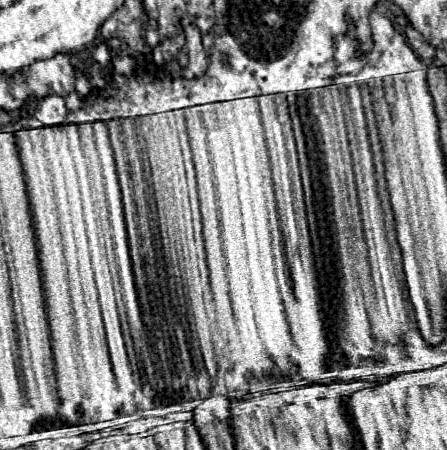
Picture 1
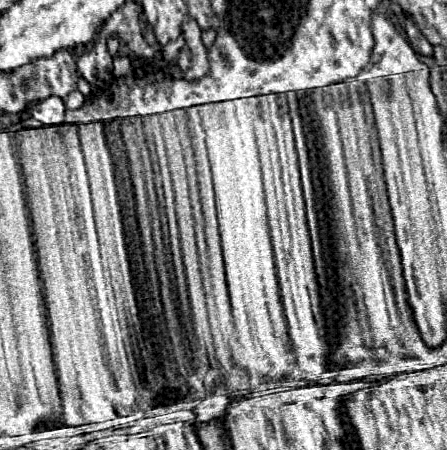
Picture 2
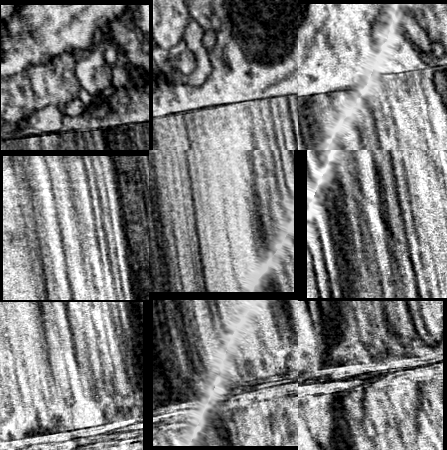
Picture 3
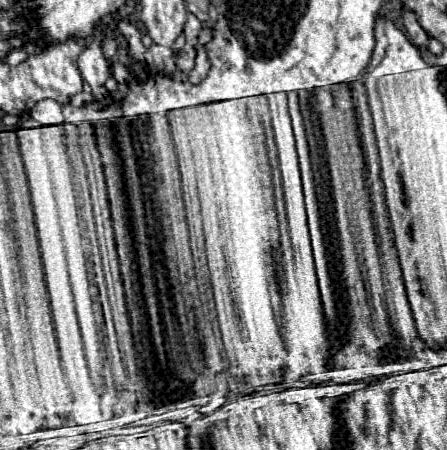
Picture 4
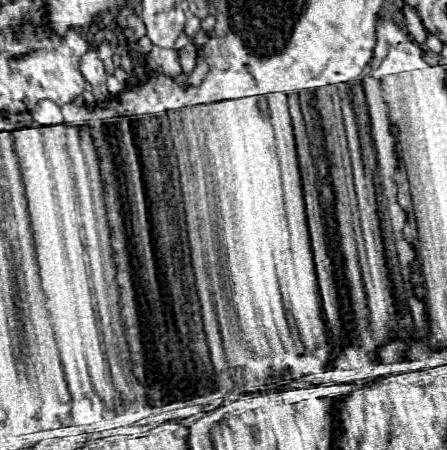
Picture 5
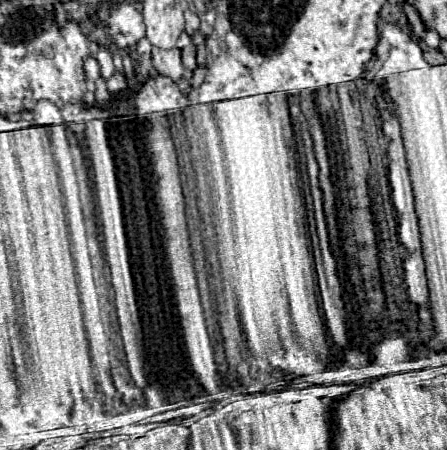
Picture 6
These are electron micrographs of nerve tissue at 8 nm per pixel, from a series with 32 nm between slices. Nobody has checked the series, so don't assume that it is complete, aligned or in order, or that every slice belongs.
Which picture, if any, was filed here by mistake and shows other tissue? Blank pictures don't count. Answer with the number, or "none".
none

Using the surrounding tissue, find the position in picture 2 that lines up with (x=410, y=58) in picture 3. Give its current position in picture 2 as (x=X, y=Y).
(x=409, y=58)

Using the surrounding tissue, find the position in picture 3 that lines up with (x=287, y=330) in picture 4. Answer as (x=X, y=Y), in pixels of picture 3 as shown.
(x=292, y=322)

